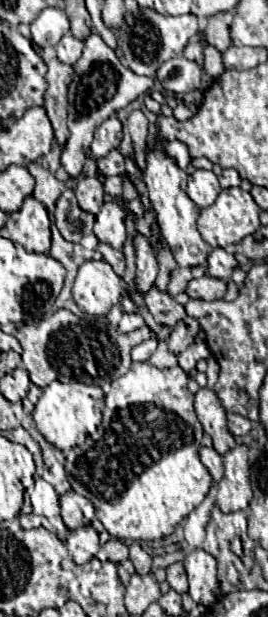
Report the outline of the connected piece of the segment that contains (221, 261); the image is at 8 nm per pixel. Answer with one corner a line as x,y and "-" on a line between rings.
217,247
217,249
213,249
211,255
209,255
209,269
207,269
207,271
209,271
211,277
229,281
229,279
231,279
231,273
233,273
233,269
235,269
237,265
239,265
239,263
237,263
237,259
235,259
231,253
227,253
225,249

